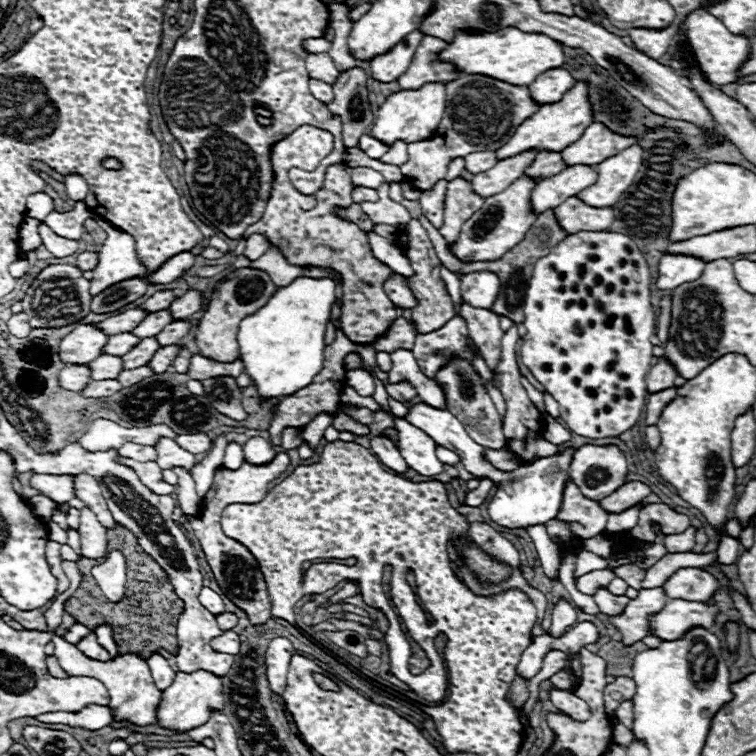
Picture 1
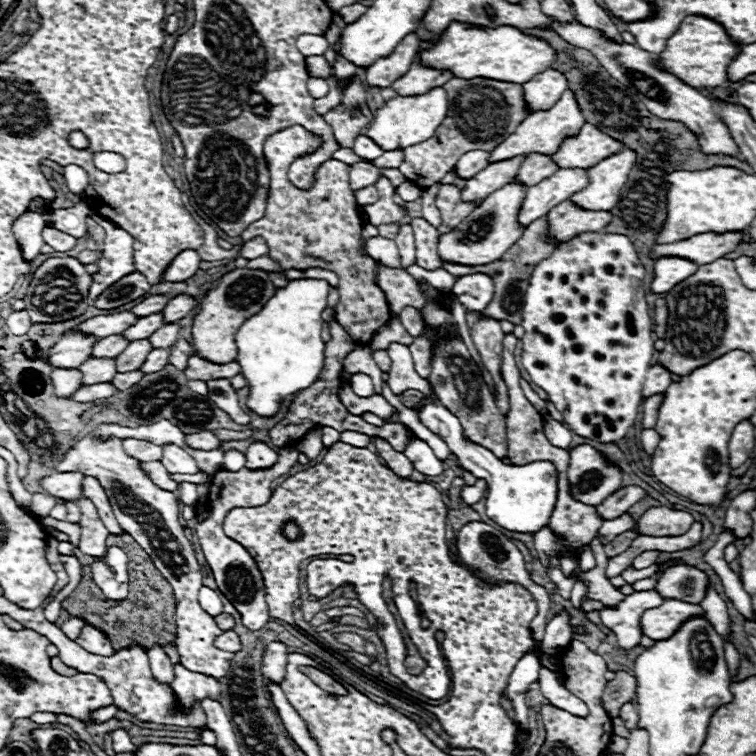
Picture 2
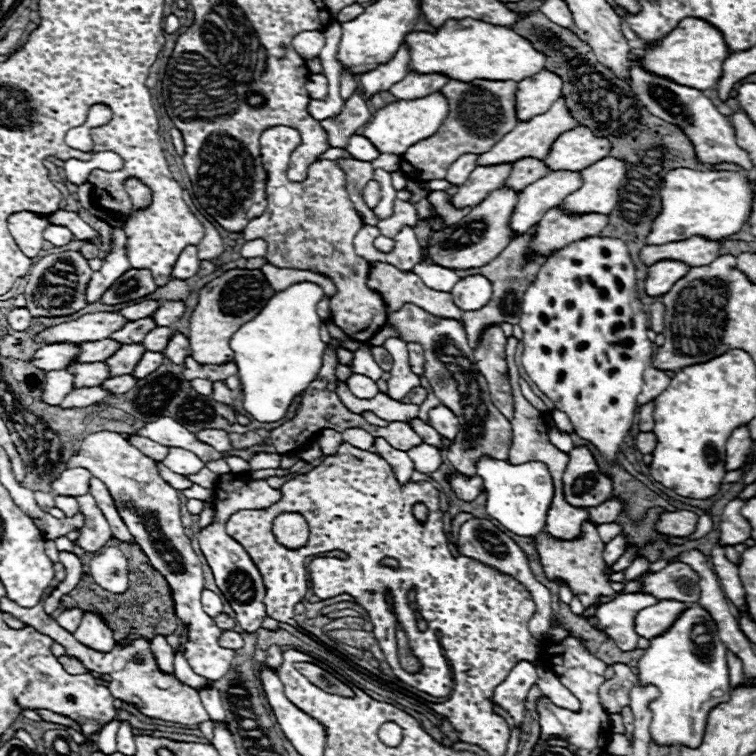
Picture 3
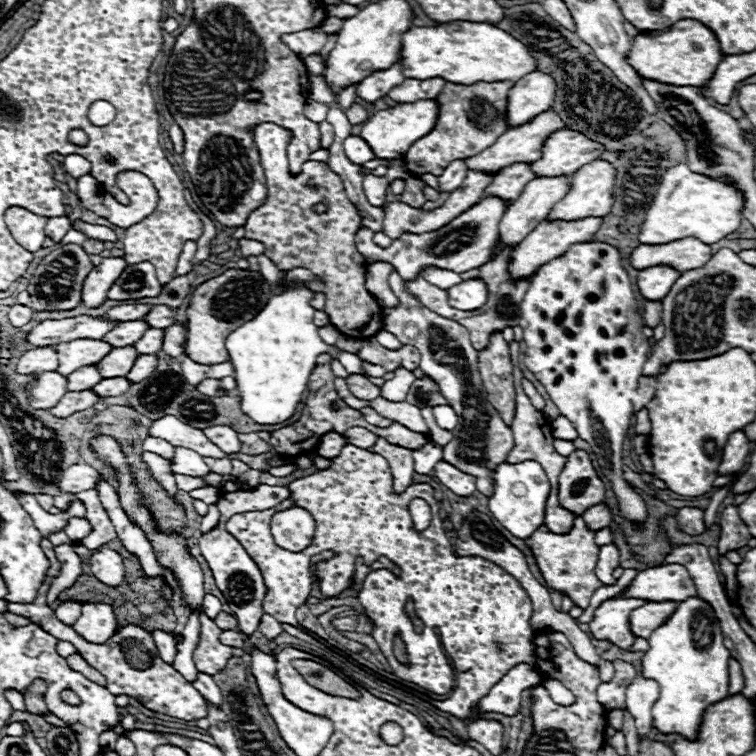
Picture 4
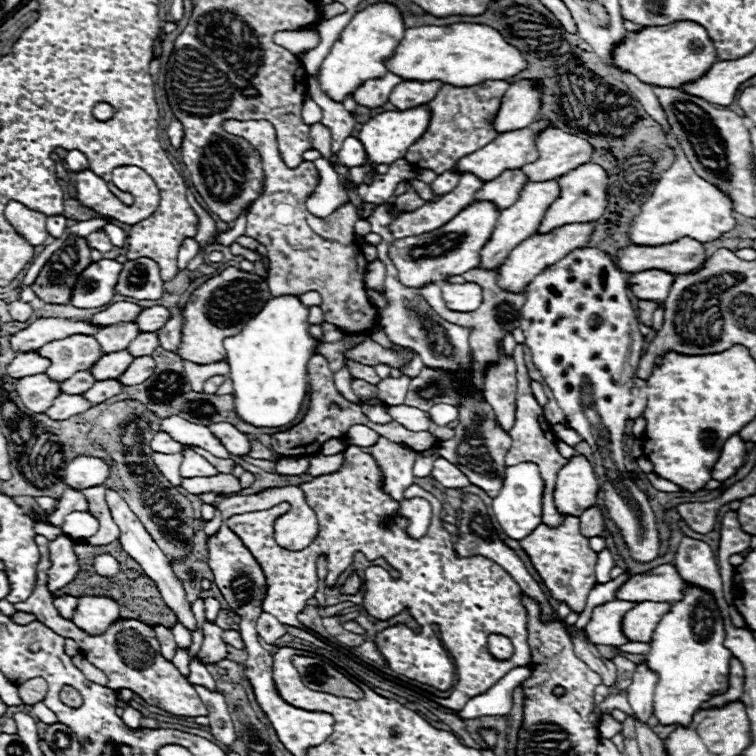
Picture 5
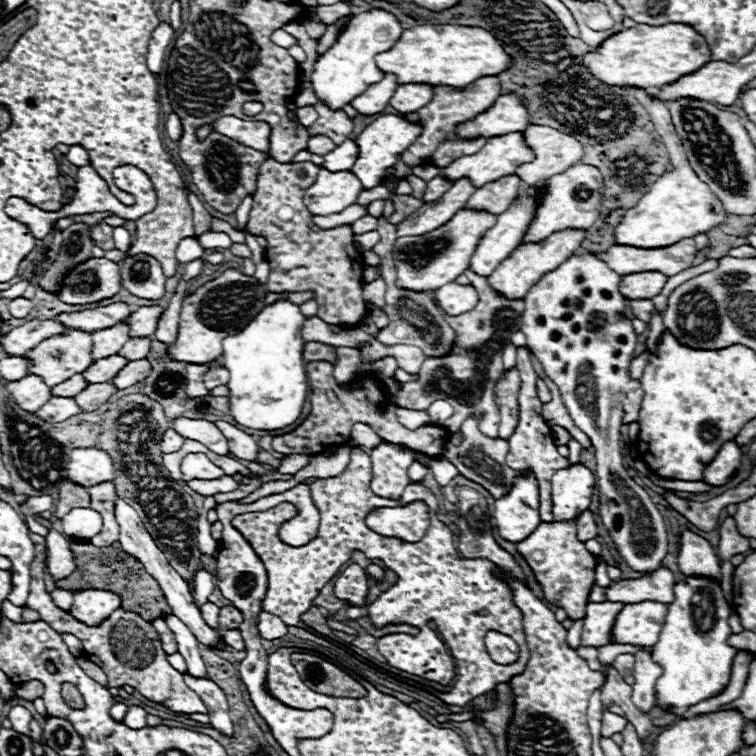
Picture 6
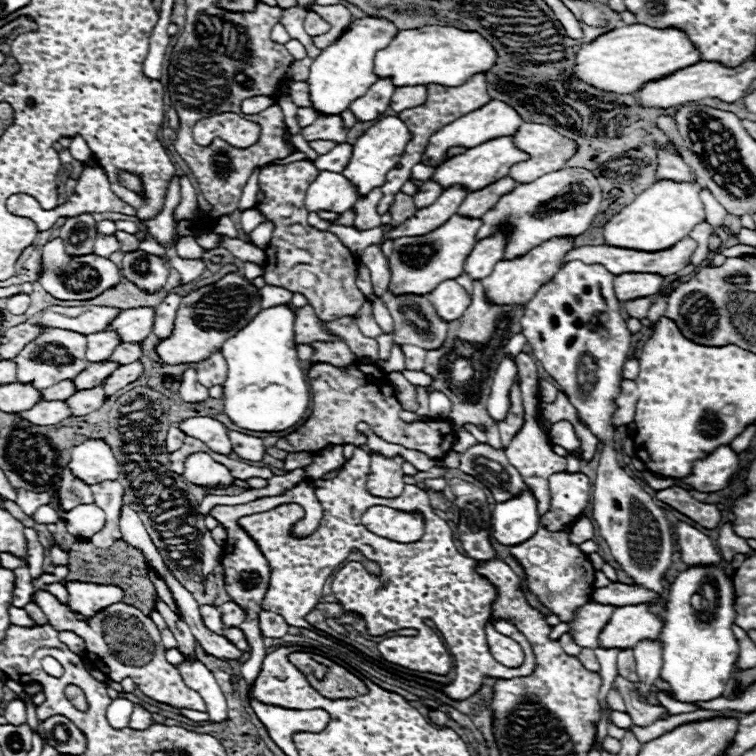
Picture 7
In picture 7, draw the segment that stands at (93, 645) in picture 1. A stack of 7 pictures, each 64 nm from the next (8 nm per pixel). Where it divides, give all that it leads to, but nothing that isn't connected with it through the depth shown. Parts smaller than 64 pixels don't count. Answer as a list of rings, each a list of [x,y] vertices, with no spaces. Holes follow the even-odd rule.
[[[68,582],[66,584],[70,600],[68,606],[82,614],[82,616],[94,616],[98,610],[104,610],[106,606],[114,602],[122,602],[124,592],[118,586],[102,586],[102,584],[86,584],[86,582]]]

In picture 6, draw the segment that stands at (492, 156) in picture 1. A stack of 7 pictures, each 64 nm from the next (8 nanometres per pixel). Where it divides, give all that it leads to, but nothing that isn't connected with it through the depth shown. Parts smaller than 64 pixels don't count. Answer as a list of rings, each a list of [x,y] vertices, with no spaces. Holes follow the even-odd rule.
[[[436,176],[428,182],[428,188],[426,188],[426,196],[422,198],[424,202],[434,202],[436,198],[440,198],[446,190],[450,190],[454,182],[450,182],[448,178],[442,178],[442,176]]]

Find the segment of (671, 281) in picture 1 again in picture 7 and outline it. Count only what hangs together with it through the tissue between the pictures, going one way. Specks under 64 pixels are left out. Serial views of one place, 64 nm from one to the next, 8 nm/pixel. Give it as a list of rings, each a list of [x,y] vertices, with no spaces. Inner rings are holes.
[[[646,272],[622,274],[622,276],[614,278],[614,290],[616,290],[620,302],[626,302],[626,300],[656,294],[662,288],[662,282],[664,282],[664,278],[660,274],[646,274]]]

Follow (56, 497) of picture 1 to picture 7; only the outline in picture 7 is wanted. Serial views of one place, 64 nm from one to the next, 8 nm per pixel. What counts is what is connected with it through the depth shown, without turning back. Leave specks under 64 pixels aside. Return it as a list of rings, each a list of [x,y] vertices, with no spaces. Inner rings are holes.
[[[88,440],[80,446],[74,446],[68,466],[72,474],[84,484],[118,478],[118,462],[112,450],[102,440]]]

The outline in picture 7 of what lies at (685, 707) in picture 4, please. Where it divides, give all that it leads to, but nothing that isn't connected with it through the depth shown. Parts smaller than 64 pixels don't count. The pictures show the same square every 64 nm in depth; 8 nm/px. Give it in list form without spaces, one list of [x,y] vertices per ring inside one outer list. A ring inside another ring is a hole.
[[[720,566],[686,568],[672,582],[660,634],[664,662],[660,678],[672,688],[670,698],[678,702],[702,702],[724,694],[738,660],[738,644],[732,634],[734,616],[734,586]]]

